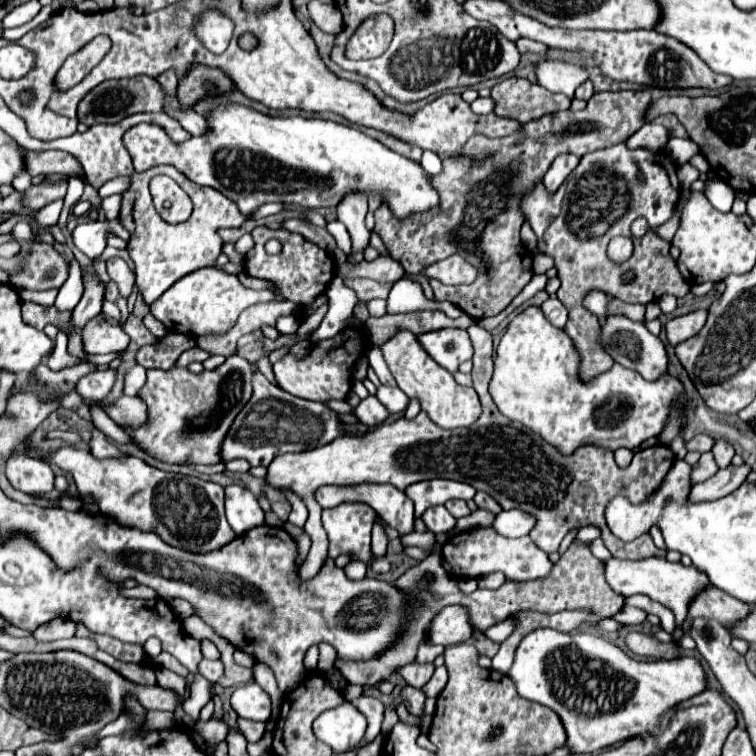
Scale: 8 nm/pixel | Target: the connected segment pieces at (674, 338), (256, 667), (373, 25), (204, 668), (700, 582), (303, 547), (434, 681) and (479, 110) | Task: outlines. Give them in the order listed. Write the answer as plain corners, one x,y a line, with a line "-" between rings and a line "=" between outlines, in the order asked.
695,310
695,312
689,312
685,316
669,320
665,326
667,340
673,346
677,346
681,340
689,340
691,336
695,336
703,328
705,320
707,320
707,310
=
255,662
253,664
253,678
271,696
271,700
273,700
273,720
275,720
277,714
279,714
281,702
283,702
283,694
277,688
277,682
275,682
275,676
273,676
271,668
263,662
=
367,18
349,38
345,46
345,58
377,58
389,48
393,35
394,21
391,18
=
203,660
199,664
199,674
211,684
215,684
223,676
223,664
219,660
=
653,556
653,558
645,558
645,560
619,560
619,558
609,558
603,562
605,564
605,580
609,582
609,586
621,594
621,596
633,596
633,594
645,594
651,600
661,602
663,606
667,606
673,614
675,614
675,622
677,622
677,630
673,632
673,640
679,640
683,636
681,632
681,622
687,616
689,610
689,602
693,600
693,596
697,592
701,592
701,588
709,586
709,580
705,578
703,572
699,572
693,566
683,566
683,564
673,564
661,556
=
301,534
301,536
295,538
295,542
297,542
297,548
299,548
299,552
297,552
299,564
303,564
305,558
307,558
307,552
309,552
309,548
311,548
311,538
309,538
307,534
=
445,665
436,667
430,681
421,688
427,698
436,698
448,681
448,672
=
477,98
471,102
471,108
475,114
489,114
489,112
493,112
495,104
491,98

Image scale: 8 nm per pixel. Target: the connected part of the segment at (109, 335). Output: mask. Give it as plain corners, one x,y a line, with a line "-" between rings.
97,314
85,328
81,330
83,348
87,354
109,354
123,352
129,344
129,336
121,330
121,326
111,326
103,314

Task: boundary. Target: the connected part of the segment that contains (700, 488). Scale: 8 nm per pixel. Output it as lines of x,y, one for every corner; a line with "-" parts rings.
747,464
741,466
729,466
729,468
719,468
719,472
715,476
711,476
709,480
695,484
693,492
689,494
689,500
717,500
727,496
729,492
733,492
735,488
739,488
745,478
749,476
751,468

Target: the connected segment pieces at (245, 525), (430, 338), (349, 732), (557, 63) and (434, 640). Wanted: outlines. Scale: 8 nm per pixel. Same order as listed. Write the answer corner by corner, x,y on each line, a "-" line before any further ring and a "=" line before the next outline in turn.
241,484
225,486
225,510
229,524
237,534
263,524
263,510
257,504
257,498
=
443,328
437,332
421,334
417,338
427,350
427,354
449,372
455,372
461,362
471,360
473,356
473,346
467,330
461,328
=
345,700
345,704
339,704
337,708
325,710
313,722
315,736
329,744
337,754
353,750
353,746
363,740
365,728
365,716
349,700
=
539,60
535,66
537,84
549,92
573,98
575,90
589,78
589,68
567,60
=
447,606
431,620
427,632
429,632
427,644
453,646
469,640
473,634
473,628
469,624
469,616
465,608

